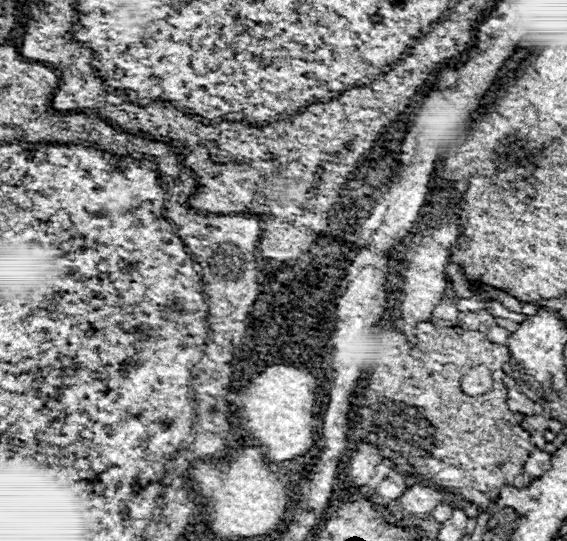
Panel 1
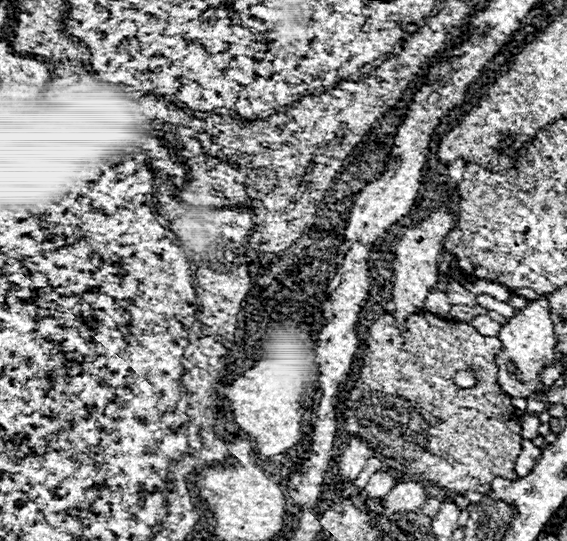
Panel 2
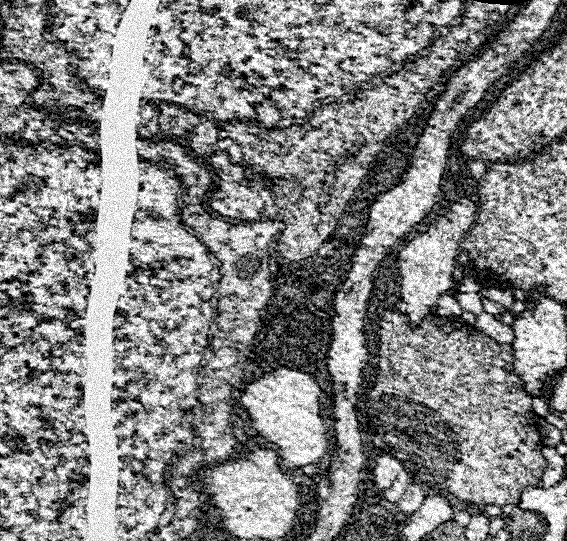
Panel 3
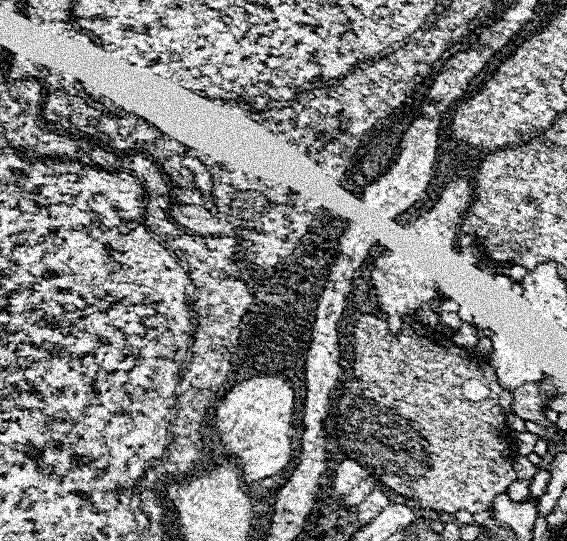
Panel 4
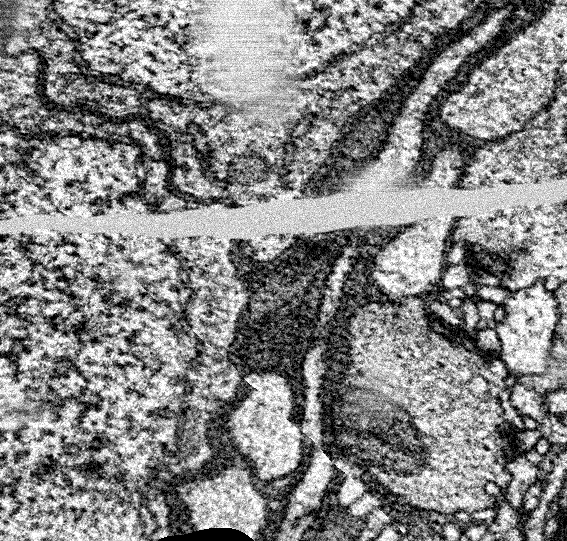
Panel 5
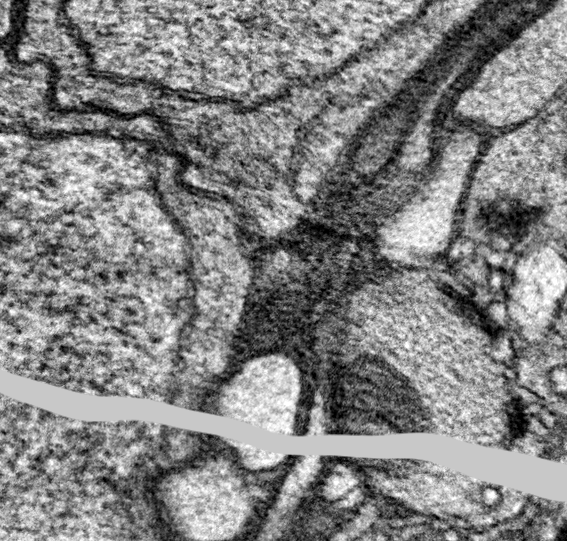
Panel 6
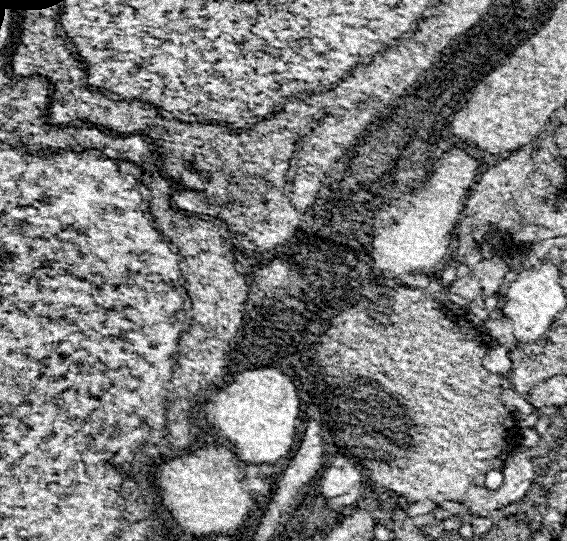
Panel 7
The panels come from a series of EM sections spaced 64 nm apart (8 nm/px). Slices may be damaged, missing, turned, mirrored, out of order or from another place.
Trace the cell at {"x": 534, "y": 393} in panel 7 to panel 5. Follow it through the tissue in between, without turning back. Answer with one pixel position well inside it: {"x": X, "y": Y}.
{"x": 561, "y": 403}

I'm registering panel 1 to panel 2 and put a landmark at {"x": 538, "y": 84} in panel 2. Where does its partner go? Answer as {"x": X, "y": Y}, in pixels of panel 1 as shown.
{"x": 545, "y": 90}

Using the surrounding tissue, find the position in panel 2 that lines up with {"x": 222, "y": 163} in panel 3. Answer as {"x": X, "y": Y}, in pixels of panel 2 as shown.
{"x": 192, "y": 154}

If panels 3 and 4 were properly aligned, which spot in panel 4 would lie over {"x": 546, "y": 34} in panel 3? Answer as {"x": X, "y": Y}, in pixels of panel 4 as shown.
{"x": 532, "y": 25}

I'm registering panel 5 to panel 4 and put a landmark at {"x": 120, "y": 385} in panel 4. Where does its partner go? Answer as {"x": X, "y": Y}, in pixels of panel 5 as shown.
{"x": 131, "y": 394}

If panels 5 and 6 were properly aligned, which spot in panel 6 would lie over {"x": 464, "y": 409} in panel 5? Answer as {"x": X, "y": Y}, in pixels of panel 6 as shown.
{"x": 472, "y": 386}

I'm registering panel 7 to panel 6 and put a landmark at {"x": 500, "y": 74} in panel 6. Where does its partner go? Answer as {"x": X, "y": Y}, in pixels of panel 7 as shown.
{"x": 495, "y": 94}

